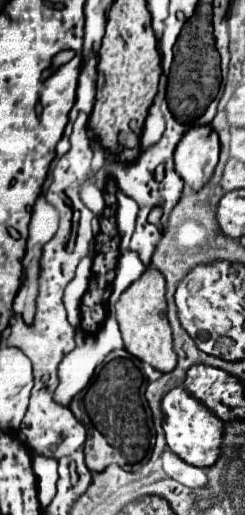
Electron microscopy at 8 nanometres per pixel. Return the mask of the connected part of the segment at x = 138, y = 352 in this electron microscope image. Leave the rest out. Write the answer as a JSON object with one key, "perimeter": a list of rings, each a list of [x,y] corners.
{"perimeter":[[[148,267],[138,283],[132,283],[124,293],[122,299],[116,303],[116,321],[126,345],[126,351],[138,357],[140,361],[152,365],[160,373],[170,373],[176,367],[176,353],[172,347],[172,331],[166,319],[166,287],[164,287],[162,273],[154,267]]]}

